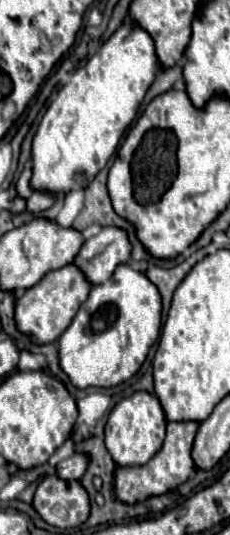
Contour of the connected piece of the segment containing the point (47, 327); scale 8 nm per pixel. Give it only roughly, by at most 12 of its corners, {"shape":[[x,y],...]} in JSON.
{"shape":[[74,263],[46,273],[16,303],[16,325],[56,341],[86,301]]}

